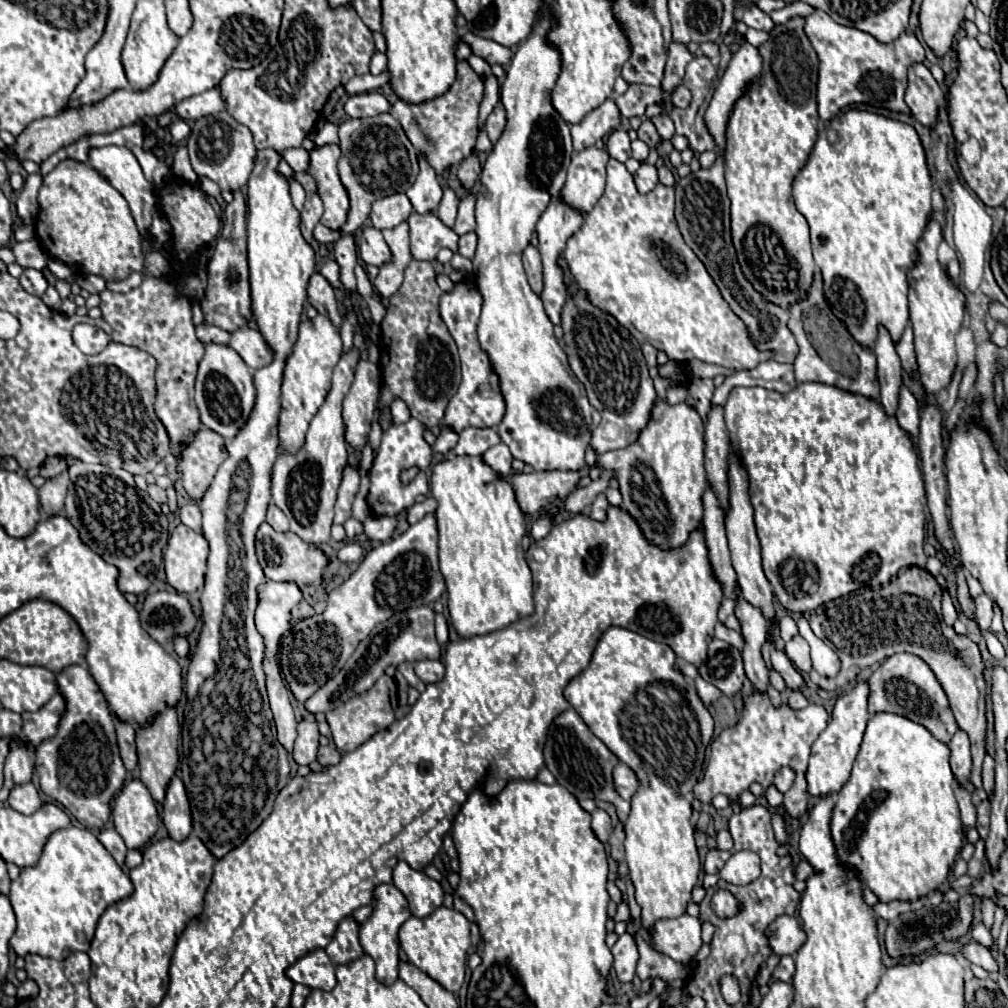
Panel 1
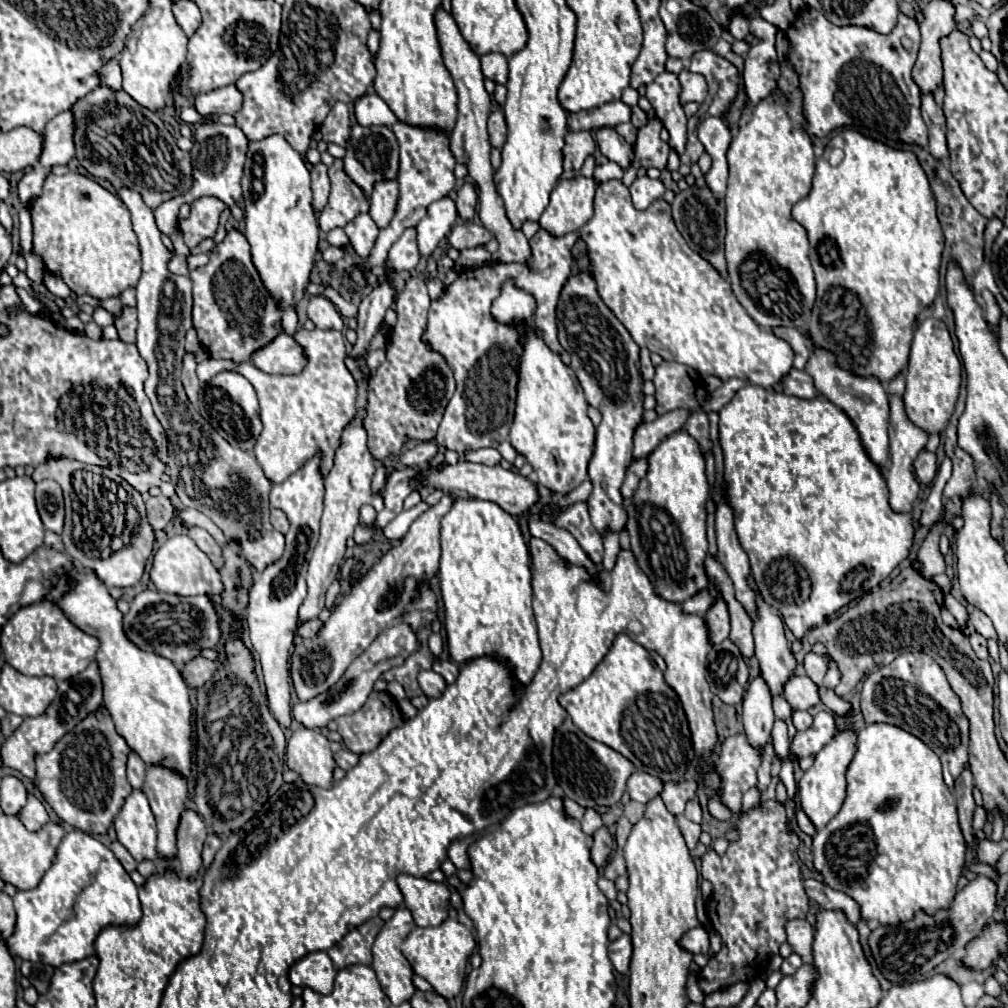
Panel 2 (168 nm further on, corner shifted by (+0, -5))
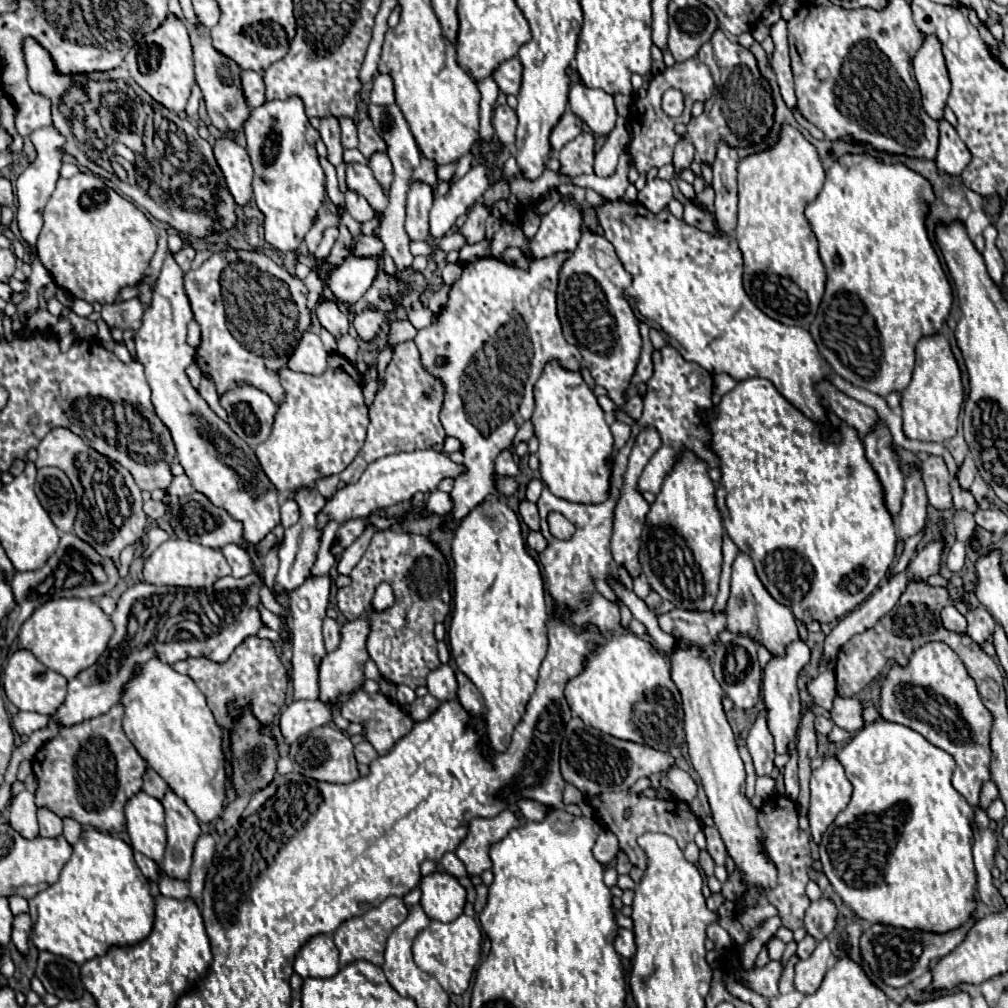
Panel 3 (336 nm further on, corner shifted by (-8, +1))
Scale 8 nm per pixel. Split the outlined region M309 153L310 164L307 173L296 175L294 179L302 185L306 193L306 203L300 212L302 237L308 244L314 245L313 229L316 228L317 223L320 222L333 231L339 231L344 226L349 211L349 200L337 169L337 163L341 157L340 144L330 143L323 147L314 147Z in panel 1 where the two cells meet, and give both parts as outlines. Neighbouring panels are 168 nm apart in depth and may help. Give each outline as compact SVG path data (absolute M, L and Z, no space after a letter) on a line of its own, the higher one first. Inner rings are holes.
M330 143L323 147L314 147L309 153L307 173L314 179L323 204L320 223L328 229L339 231L346 223L349 211L348 194L337 169L341 157L340 144Z
M308 173L296 175L294 179L302 185L306 193L306 203L304 203L304 208L300 212L302 237L308 244L314 245L313 229L316 228L316 224L320 222L323 215L322 200L317 193L317 185L315 185L314 179Z

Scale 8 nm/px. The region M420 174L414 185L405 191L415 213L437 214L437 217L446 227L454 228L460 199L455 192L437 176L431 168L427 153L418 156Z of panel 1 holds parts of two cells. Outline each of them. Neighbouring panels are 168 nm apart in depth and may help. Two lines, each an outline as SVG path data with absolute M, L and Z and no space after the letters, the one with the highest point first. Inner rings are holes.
M427 153L418 156L420 174L414 185L405 191L415 213L438 214L438 203L443 197L442 179L437 176L434 168L431 168Z
M445 182L442 183L442 199L438 203L438 214L437 217L442 221L446 227L454 228L456 223L456 216L458 213L458 205L460 199L456 196L455 192L446 185Z

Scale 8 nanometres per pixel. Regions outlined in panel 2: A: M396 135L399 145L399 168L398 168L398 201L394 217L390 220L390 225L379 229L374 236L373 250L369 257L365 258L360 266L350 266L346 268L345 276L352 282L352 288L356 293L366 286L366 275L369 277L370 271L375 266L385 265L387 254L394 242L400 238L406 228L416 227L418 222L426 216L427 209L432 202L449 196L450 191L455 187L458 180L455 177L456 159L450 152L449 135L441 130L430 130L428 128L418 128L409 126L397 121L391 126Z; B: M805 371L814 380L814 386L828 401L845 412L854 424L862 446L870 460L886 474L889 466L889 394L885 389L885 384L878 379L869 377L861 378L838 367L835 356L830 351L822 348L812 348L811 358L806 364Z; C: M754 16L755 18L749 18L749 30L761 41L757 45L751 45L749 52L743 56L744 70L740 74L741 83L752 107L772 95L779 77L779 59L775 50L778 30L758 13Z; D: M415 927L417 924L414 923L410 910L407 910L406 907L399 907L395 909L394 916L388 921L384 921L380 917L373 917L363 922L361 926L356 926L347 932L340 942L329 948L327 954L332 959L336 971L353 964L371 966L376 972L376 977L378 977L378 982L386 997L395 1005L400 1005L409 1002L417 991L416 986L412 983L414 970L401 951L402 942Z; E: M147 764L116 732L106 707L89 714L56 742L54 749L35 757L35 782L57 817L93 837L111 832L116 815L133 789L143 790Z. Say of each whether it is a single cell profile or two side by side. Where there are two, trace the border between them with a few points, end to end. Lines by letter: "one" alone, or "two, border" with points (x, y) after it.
A: one
B: one
C: one
D: two, border (385, 921), (371, 946), (371, 965)
E: two, border (131, 751), (126, 759), (126, 779), (132, 789)

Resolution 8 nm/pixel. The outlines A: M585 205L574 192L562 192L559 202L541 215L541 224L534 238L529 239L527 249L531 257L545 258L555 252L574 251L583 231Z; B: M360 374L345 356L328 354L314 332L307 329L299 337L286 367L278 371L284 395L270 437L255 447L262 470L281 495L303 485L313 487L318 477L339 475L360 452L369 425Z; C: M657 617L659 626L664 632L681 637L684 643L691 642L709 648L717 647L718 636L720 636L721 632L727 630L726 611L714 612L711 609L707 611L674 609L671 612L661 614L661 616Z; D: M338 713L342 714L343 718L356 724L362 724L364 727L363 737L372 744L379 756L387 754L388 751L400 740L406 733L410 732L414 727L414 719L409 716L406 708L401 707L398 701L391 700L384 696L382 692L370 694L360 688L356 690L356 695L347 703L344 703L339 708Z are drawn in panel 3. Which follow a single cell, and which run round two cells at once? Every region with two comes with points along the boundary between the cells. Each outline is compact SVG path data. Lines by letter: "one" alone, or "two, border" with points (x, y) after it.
A: one
B: two, border (329, 354), (326, 357), (325, 369), (318, 374), (294, 371), (286, 367)
C: one
D: one

